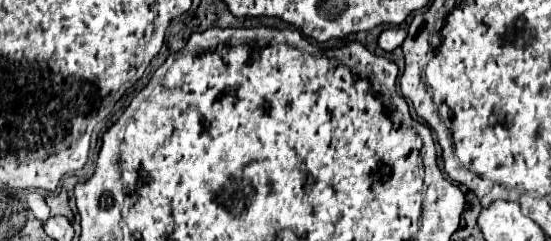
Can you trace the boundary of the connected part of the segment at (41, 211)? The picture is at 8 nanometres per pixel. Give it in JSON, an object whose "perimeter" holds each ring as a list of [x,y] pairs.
{"perimeter":[[[27,191],[27,193],[25,193],[25,201],[27,201],[29,211],[31,211],[39,221],[45,221],[45,219],[49,217],[49,207],[45,205],[43,193],[39,193],[39,191]]]}

